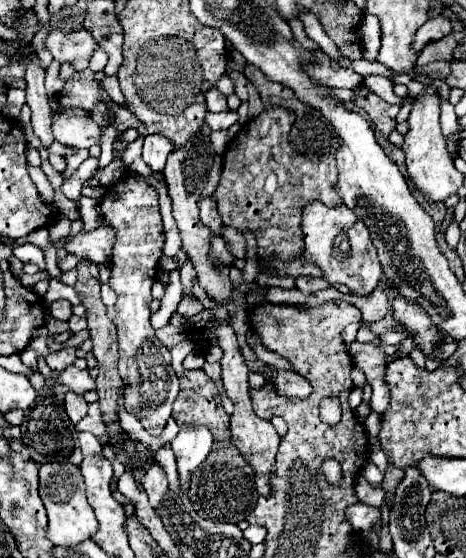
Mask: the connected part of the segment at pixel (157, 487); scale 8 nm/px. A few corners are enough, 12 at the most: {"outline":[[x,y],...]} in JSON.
{"outline":[[158,464],[144,474],[144,490],[158,514],[168,492],[166,476]]}

